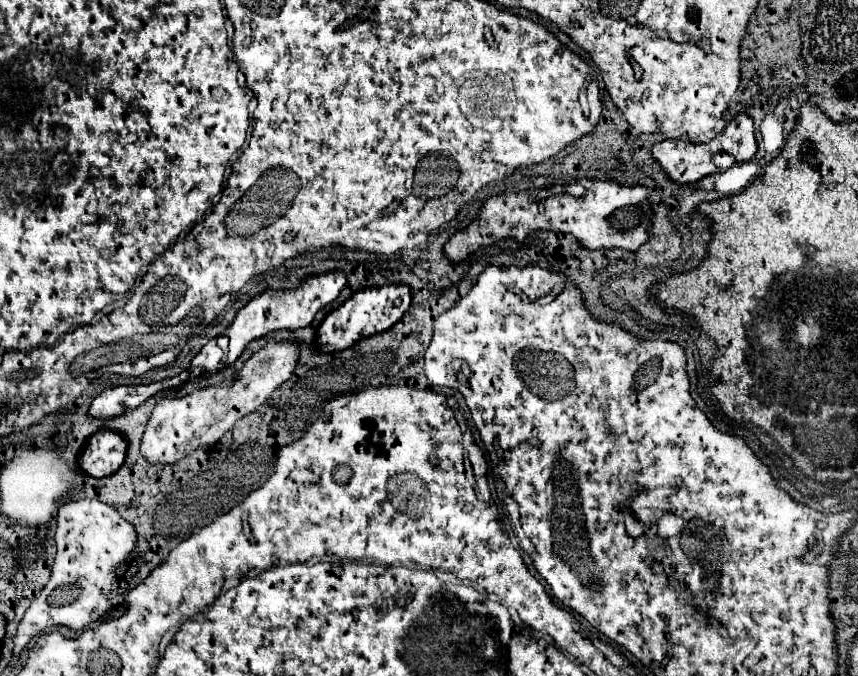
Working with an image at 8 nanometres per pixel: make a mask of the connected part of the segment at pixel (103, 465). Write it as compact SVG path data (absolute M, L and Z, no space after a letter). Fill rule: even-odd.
M100 430L90 436L80 454L78 454L78 468L86 476L104 478L112 476L126 458L126 440L110 430Z

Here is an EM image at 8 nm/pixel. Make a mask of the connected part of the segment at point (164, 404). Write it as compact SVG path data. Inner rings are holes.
M268 342L244 364L242 374L230 384L222 400L214 400L214 386L200 392L192 392L184 398L158 400L140 442L140 452L144 460L154 466L176 464L180 458L188 456L196 448L214 446L216 442L220 442L220 438L236 424L236 420L260 408L270 398L270 394L292 376L298 354L298 342Z

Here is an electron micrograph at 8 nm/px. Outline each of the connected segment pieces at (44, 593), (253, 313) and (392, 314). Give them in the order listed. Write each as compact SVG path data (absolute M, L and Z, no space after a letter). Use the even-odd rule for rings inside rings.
M98 500L66 502L58 508L56 516L56 560L48 584L32 600L24 618L18 624L14 640L14 654L20 654L28 642L50 628L66 626L68 630L82 630L96 618L102 618L110 610L108 594L116 570L124 564L126 556L136 546L136 530L128 524L116 508Z
M330 272L326 276L312 276L308 280L304 280L296 290L268 290L260 296L256 296L254 300L250 300L234 318L232 326L224 332L224 336L228 336L228 348L220 348L216 344L216 340L210 340L192 360L190 368L198 368L198 366L206 366L212 372L222 370L226 366L232 366L240 354L244 352L244 348L258 338L264 338L270 332L276 330L298 330L298 328L306 328L312 324L314 316L318 310L322 310L324 306L328 306L332 300L338 298L340 290L346 284L346 276L342 272Z
M388 284L380 288L366 288L356 292L352 298L348 298L340 308L332 310L326 320L320 324L316 332L316 350L320 352L340 352L350 346L354 346L358 340L374 336L378 332L384 332L392 328L408 310L412 302L412 294L408 286L402 284Z

